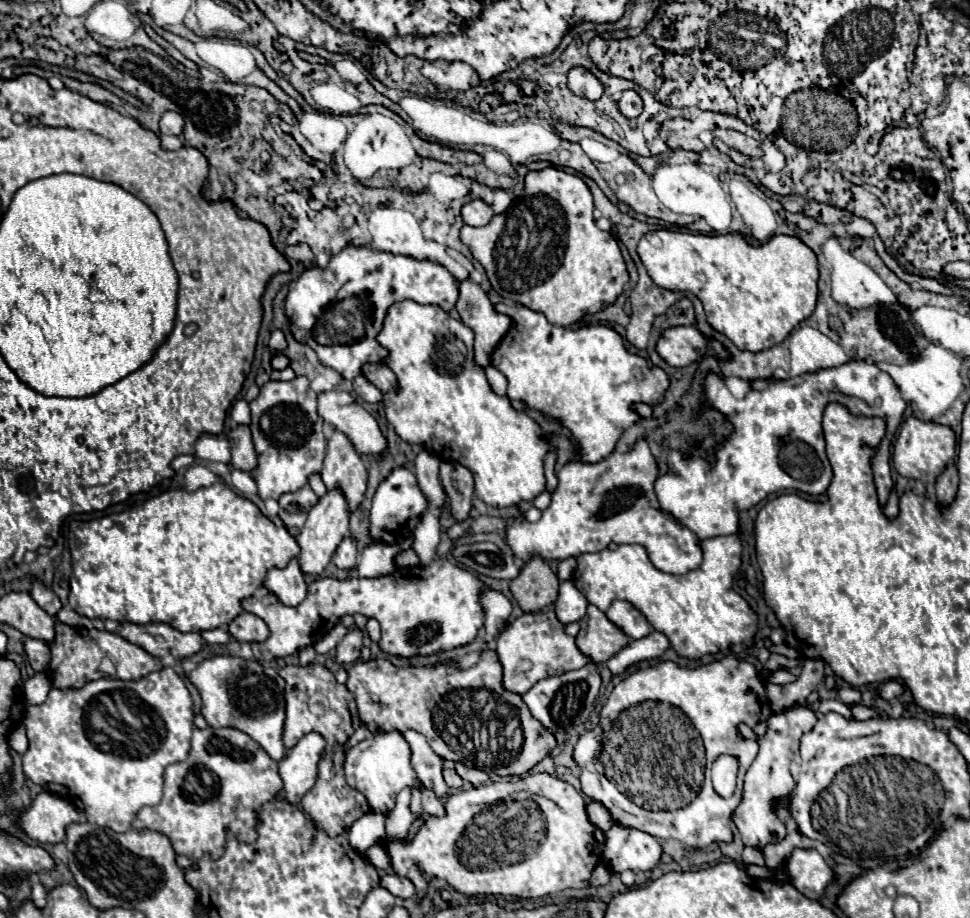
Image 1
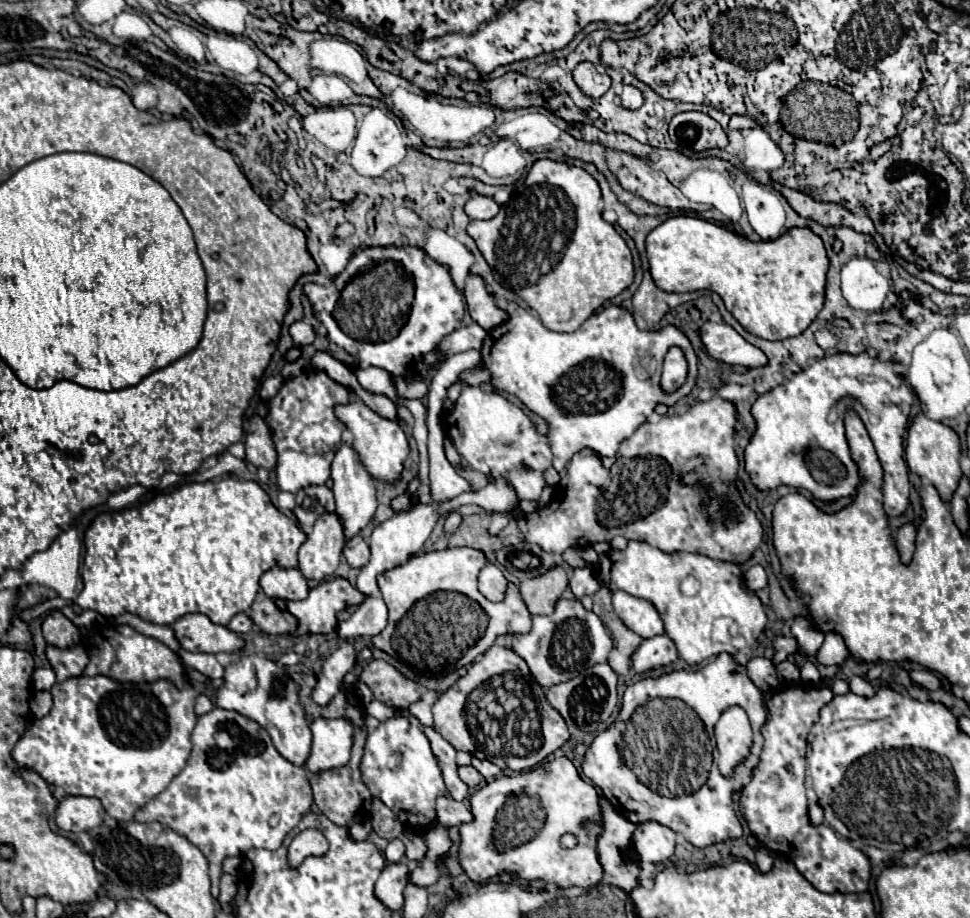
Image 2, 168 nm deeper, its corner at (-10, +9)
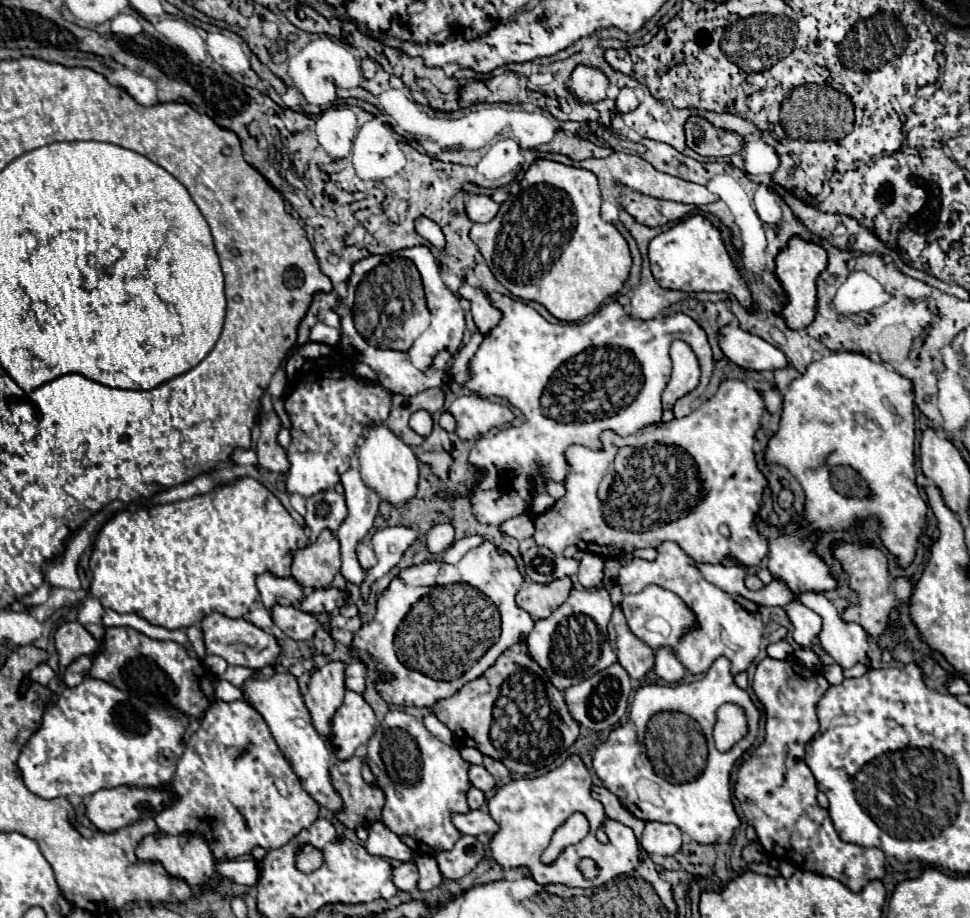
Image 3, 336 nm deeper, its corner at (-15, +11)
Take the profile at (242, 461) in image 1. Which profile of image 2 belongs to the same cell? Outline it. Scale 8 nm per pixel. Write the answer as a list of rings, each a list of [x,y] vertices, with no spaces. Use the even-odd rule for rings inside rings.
[[[254,415],[250,419],[250,427],[244,437],[246,443],[246,461],[264,467],[264,469],[274,469],[276,467],[276,449],[268,431],[268,425],[264,423],[262,417]]]

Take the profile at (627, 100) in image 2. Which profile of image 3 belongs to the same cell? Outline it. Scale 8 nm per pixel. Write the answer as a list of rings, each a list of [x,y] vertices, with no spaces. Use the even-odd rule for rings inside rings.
[[[623,87],[621,93],[619,93],[619,97],[615,99],[615,105],[617,105],[619,113],[629,113],[629,111],[633,111],[639,105],[639,99],[637,99],[637,95],[635,95],[633,89]]]

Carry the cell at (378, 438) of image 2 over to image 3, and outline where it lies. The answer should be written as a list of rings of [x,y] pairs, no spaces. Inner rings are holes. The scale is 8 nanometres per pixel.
[[[369,425],[365,429],[365,439],[359,447],[359,469],[363,481],[377,491],[377,495],[393,505],[403,505],[417,491],[417,457],[409,445],[403,443],[399,435],[395,435],[387,425]]]

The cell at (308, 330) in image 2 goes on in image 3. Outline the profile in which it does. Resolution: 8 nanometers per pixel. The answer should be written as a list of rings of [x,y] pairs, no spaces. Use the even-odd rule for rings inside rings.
[[[317,323],[309,333],[309,341],[317,341],[317,343],[325,343],[325,345],[335,347],[339,343],[339,329]]]

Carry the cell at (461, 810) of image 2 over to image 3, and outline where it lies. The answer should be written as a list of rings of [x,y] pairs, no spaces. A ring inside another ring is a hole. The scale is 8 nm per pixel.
[[[481,809],[469,813],[453,813],[451,821],[463,835],[481,835],[481,833],[499,831],[499,825],[491,819],[491,815]]]

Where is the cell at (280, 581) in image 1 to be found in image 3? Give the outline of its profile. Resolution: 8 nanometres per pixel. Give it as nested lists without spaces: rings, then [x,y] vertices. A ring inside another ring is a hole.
[[[263,573],[257,577],[257,589],[267,609],[271,609],[275,603],[297,605],[303,599],[303,587],[293,577],[275,577],[273,573]]]

